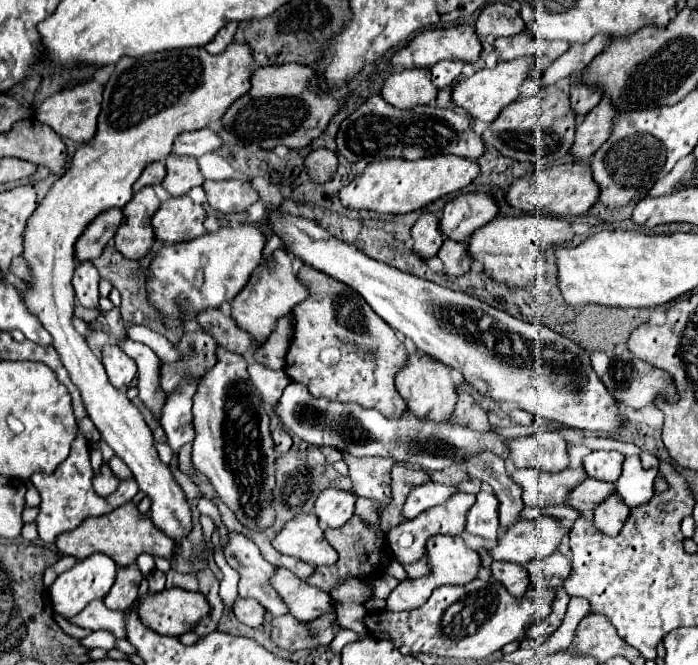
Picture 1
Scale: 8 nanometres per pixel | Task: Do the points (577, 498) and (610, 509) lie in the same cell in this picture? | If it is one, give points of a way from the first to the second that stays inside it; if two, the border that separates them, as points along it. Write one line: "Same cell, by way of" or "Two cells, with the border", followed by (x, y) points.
Two cells, with the border (591, 515), (595, 511), (595, 508), (599, 507), (599, 504), (602, 504), (606, 499), (610, 499), (610, 497), (614, 495), (614, 493), (616, 493)

